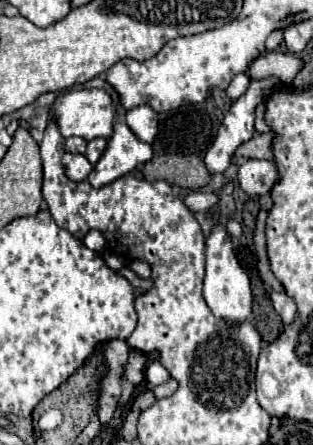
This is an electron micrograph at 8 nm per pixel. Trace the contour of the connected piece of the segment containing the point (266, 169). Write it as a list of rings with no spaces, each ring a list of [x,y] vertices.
[[[247,160],[239,166],[237,180],[249,196],[269,194],[277,182],[277,168],[271,160]]]

